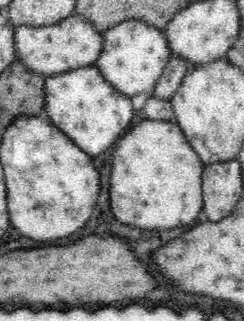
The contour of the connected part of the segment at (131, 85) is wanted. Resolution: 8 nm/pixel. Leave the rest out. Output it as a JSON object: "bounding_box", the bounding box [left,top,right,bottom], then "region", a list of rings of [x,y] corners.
{"bounding_box":[93,20,171,98],"region":[[[126,20],[105,30],[102,35],[102,50],[93,64],[102,79],[126,98],[150,94],[171,59],[163,30],[139,20]]]}

